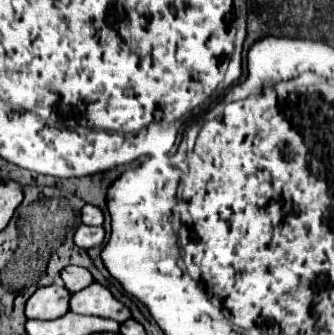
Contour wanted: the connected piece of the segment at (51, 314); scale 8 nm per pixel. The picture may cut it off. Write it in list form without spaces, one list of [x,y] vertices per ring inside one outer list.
[[[49,285],[37,289],[29,301],[25,303],[25,317],[27,319],[55,319],[67,313],[69,309],[69,291],[63,285]]]

